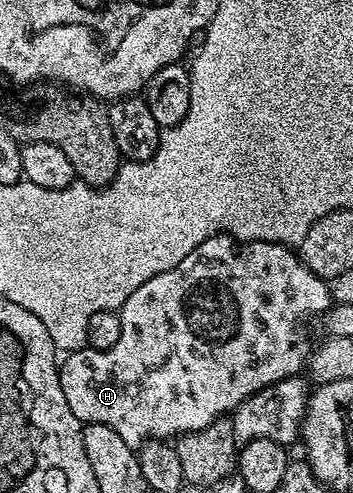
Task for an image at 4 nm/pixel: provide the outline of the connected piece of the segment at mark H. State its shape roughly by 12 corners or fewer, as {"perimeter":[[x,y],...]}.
{"perimeter":[[207,238],[60,361],[134,450],[296,376],[326,281]]}

